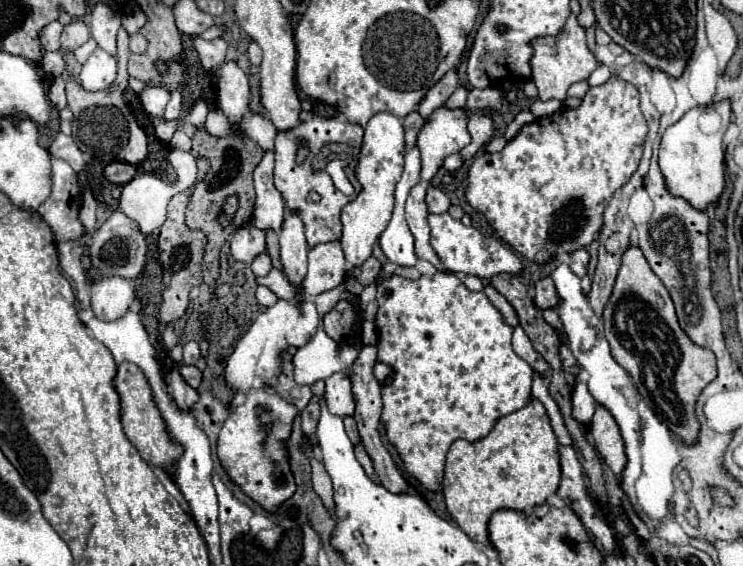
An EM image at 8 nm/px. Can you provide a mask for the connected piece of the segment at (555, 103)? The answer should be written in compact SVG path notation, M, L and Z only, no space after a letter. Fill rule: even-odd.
M550 98L550 100L546 100L546 102L542 102L542 100L534 100L532 102L532 106L530 106L530 112L536 116L536 118L540 118L540 116L550 116L550 114L554 114L558 108L562 106L562 102L560 100L554 100L554 98Z

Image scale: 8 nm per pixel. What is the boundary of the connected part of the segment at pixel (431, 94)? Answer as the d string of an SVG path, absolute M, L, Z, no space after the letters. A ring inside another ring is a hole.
M448 70L446 76L428 90L428 94L424 96L424 100L418 106L418 112L424 118L428 118L434 112L434 108L442 106L452 96L452 92L456 88L458 88L458 74L456 74L456 70Z

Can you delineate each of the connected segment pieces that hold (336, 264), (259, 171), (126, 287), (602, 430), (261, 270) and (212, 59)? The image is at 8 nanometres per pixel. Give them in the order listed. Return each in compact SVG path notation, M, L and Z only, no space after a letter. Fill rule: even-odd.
M326 242L308 252L308 271L302 283L302 294L311 299L322 292L334 290L344 280L346 258L340 242Z
M266 152L254 170L256 204L252 214L252 226L260 230L268 230L268 228L278 230L286 214L284 198L272 182L272 170L274 170L274 152Z
M120 276L100 278L92 284L90 300L92 300L92 310L98 318L114 320L126 314L128 306L134 300L134 288L130 286L130 280Z
M602 406L596 408L596 414L594 414L592 426L590 426L590 434L592 434L600 454L604 456L606 464L612 468L612 472L620 480L620 472L626 466L624 442L622 442L622 436L620 436L620 430L618 430L614 418L610 418L610 414L606 414L606 410L602 410Z
M262 252L262 254L258 254L254 260L252 260L252 272L256 274L256 276L266 276L270 270L272 270L272 258L270 258L270 254L268 252Z
M200 36L194 38L194 48L200 56L200 62L206 70L212 70L216 66L220 66L224 62L224 56L226 56L226 48L228 48L228 42L224 38L216 38L216 40L202 40Z

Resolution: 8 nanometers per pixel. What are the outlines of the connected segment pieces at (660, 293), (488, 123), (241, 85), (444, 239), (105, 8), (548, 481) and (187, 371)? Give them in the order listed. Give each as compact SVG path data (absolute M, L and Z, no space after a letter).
M630 246L622 254L614 292L604 308L604 328L614 358L632 376L652 412L684 442L694 442L700 430L694 414L696 398L716 378L716 358L712 350L694 346L686 338L676 320L668 290L652 272L638 246Z
M472 114L468 118L468 130L472 136L472 142L462 148L462 158L464 160L472 160L476 156L476 152L486 146L492 138L492 116L490 114Z
M224 62L218 68L218 108L226 114L226 118L238 126L242 116L248 110L250 102L250 86L248 86L248 76L244 70L234 62Z
M428 214L428 222L430 222L430 246L434 248L434 252L438 254L448 272L492 278L502 272L518 274L522 270L520 258L498 238L484 236L476 228L464 226L460 220L454 220L450 214Z
M98 2L92 8L90 14L90 30L92 38L98 42L100 48L104 48L110 54L116 54L116 34L120 30L120 16L114 12L114 8L106 2Z
M532 400L530 406L500 418L486 438L474 444L466 440L452 444L444 468L446 508L470 540L490 546L488 518L496 510L530 510L544 504L558 490L558 482L558 438L542 402Z
M182 364L180 372L182 372L182 378L184 378L192 388L198 388L198 386L200 386L200 382L202 382L202 372L198 370L198 366L186 366L186 364Z

